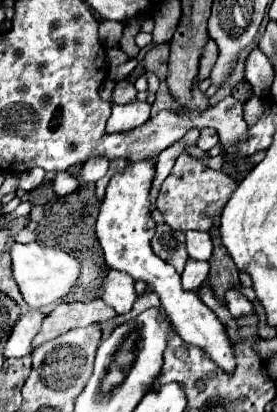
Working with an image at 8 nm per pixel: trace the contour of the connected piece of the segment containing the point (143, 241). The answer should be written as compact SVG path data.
M153 159L129 163L127 169L111 177L107 185L107 193L97 217L97 239L103 247L105 263L111 269L123 271L135 281L143 281L147 287L151 287L151 291L159 295L161 307L171 319L177 335L185 343L203 349L219 369L223 369L225 373L233 373L235 353L223 323L193 291L183 291L181 277L175 267L163 263L163 259L159 259L151 249L151 237L155 233L155 221L151 219L149 211L149 187L155 175L153 163Z

